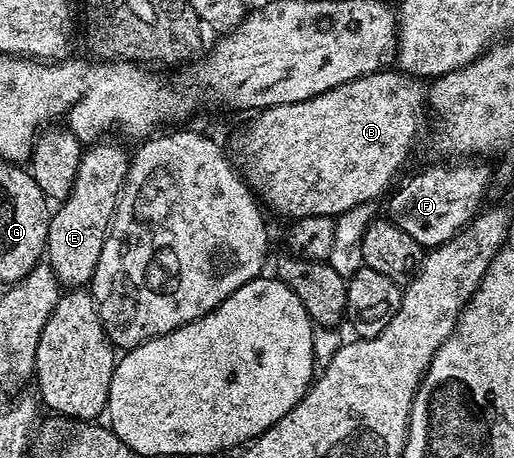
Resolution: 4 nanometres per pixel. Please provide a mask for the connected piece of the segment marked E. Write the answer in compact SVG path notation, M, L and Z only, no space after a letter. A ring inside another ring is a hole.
M113 139L98 140L82 152L73 189L52 210L49 219L45 244L47 263L65 287L85 287L92 282L99 255L103 255L103 243L109 237L109 224L121 199L121 188L125 186L130 150L109 140Z

